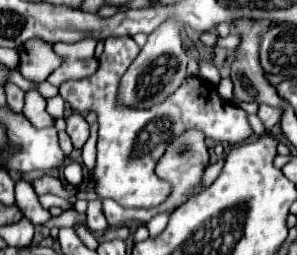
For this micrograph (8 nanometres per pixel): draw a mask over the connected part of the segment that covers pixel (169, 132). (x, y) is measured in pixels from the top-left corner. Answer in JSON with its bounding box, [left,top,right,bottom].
[60,36,252,208]

